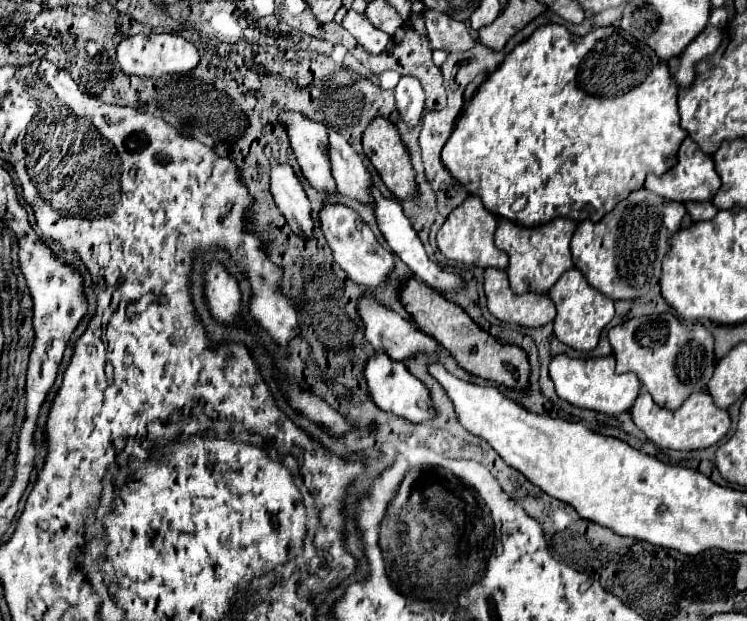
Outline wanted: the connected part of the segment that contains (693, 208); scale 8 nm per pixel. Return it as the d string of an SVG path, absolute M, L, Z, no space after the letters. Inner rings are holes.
M691 201L691 203L685 203L685 205L687 205L687 211L693 217L693 221L709 221L717 215L715 205L711 205L711 203L693 203Z

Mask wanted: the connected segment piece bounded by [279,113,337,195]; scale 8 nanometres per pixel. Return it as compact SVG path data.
M281 113L279 121L287 125L291 147L303 177L319 193L337 193L329 161L329 131L325 125L305 119L299 113Z

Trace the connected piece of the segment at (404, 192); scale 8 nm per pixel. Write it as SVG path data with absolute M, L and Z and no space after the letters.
M375 119L365 131L363 131L363 153L371 161L371 165L377 169L379 177L387 185L387 189L397 197L397 199L417 199L419 189L415 181L415 169L411 165L411 155L395 127L389 119Z

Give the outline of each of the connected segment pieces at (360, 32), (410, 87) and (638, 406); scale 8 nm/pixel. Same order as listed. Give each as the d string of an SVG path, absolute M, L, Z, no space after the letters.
M347 11L343 23L341 23L371 55L379 55L387 49L387 45L391 43L391 37L383 31L379 31L377 27L373 27L369 23L369 19L365 15L359 15L355 11Z
M411 75L401 77L399 85L395 87L395 101L397 101L397 109L403 115L403 119L409 125L415 125L419 121L419 117L425 111L423 105L423 89L419 85L419 81Z
M641 389L633 409L631 409L633 421L635 425L647 435L649 441L653 441L657 447L665 447L665 449L679 449L679 451L693 451L693 449L705 449L715 445L717 441L721 441L729 429L731 429L731 417L727 411L715 407L711 395L707 391L699 391L693 393L677 411L667 411L661 409L651 395Z

